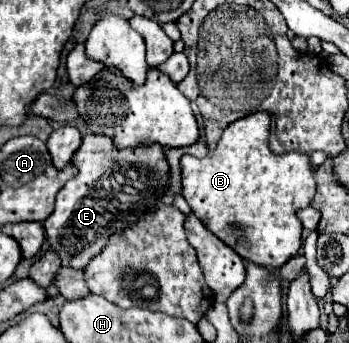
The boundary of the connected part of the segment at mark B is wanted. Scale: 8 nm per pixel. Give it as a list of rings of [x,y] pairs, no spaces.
[[[258,111],[226,127],[218,147],[204,159],[184,155],[180,161],[182,197],[192,207],[192,213],[244,261],[252,261],[268,269],[278,269],[300,251],[302,223],[296,213],[298,209],[304,209],[312,203],[312,197],[316,193],[316,179],[310,169],[310,157],[306,153],[290,151],[284,155],[274,155],[268,147],[268,135],[270,115],[266,111]]]

